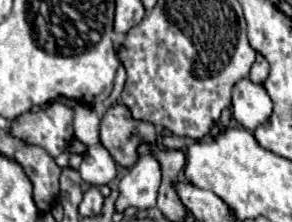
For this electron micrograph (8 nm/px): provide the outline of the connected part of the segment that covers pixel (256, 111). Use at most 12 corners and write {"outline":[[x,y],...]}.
{"outline":[[248,78],[232,88],[232,114],[246,130],[264,124],[272,100]]}

